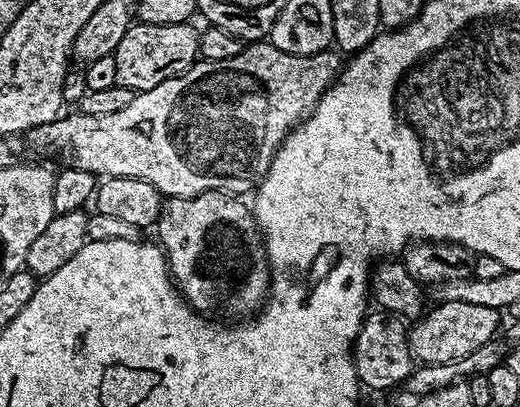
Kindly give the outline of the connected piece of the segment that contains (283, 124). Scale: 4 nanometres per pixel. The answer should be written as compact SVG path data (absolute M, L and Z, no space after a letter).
M248 44L241 49L238 56L230 56L230 60L197 61L196 65L191 66L185 74L179 74L170 80L162 80L162 84L158 84L154 88L137 92L134 100L130 100L130 104L127 108L122 108L122 112L110 112L106 116L90 116L79 112L65 113L50 124L42 124L38 128L27 131L26 139L28 138L29 144L38 153L57 154L64 161L64 164L74 168L82 168L101 179L130 176L130 180L146 180L146 184L154 184L154 188L158 188L158 192L165 199L191 199L200 193L210 192L211 190L225 190L231 194L244 196L247 195L247 190L248 193L255 191L256 187L260 185L260 182L266 176L266 172L272 166L274 156L284 142L284 137L291 134L301 121L312 113L312 109L318 104L320 96L326 93L332 87L332 83L340 77L342 58L340 62L339 57L341 58L341 55L332 48L317 54L291 54L290 52L282 52L271 44Z

